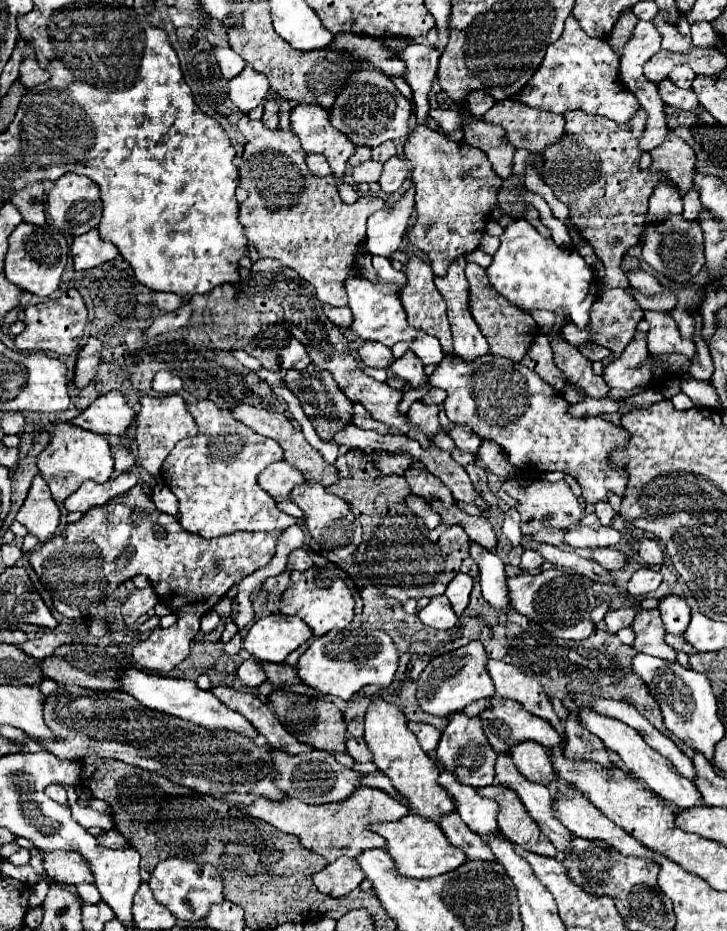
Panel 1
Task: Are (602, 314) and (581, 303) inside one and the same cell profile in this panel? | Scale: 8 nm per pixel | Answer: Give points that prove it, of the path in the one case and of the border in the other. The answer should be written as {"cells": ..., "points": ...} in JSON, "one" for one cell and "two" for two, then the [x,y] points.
{"cells":"two","points":[[570,320],[575,322],[575,325],[580,327],[580,330],[588,327],[590,323],[590,310],[593,303],[598,299],[600,292]]}

